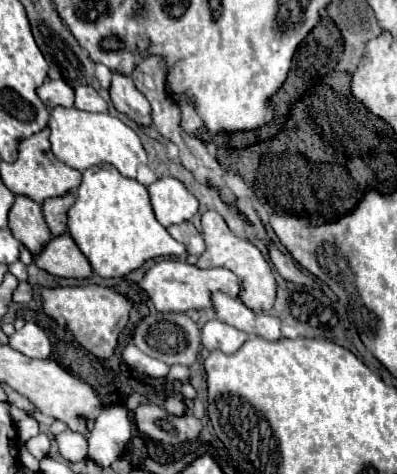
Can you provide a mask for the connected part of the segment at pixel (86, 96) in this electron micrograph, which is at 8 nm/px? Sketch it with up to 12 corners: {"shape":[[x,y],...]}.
{"shape":[[91,85],[75,89],[75,107],[107,111],[107,103]]}

